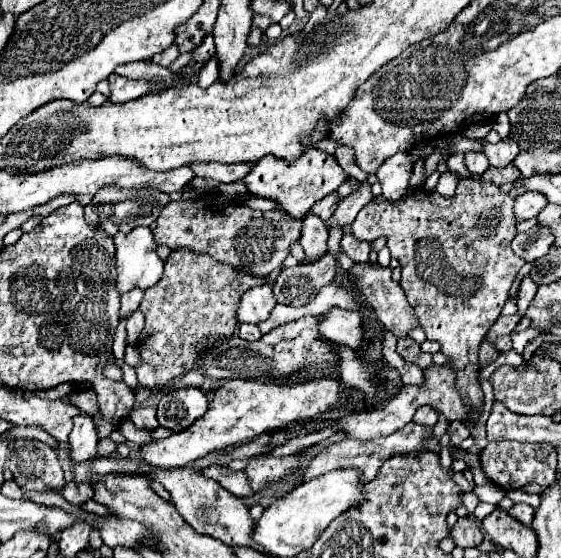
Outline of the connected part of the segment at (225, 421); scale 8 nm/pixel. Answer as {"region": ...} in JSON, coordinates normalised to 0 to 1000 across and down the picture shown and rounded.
{"region":[[[574,677],[574,681],[545,681],[545,685],[531,685],[531,688],[517,688],[517,692],[496,692],[496,688],[467,688],[467,685],[453,685],[453,681],[406,681],[396,695],[385,699],[385,710],[371,731],[371,738],[349,753],[335,771],[328,774],[317,774],[317,778],[307,778],[292,789],[278,789],[278,792],[267,792],[260,799],[253,799],[242,814],[228,817],[228,821],[217,821],[217,817],[175,817],[168,828],[164,828],[164,853],[157,860],[146,860],[146,864],[135,864],[135,860],[125,860],[121,867],[114,867],[111,878],[103,878],[111,885],[111,892],[121,900],[121,903],[132,903],[132,907],[146,907],[150,900],[164,896],[168,892],[168,867],[164,860],[182,860],[185,853],[193,849],[271,849],[275,839],[296,839],[296,842],[307,842],[307,839],[328,839],[342,828],[349,828],[353,821],[381,810],[381,806],[399,806],[406,799],[421,799],[421,796],[431,796],[439,789],[453,789],[456,781],[463,778],[481,778],[481,774],[492,774],[513,760],[524,760],[524,756],[545,756],[545,753],[560,753],[567,749],[570,742],[578,742],[581,735],[595,735],[602,728],[602,710],[606,710],[606,681],[599,677]]]}

